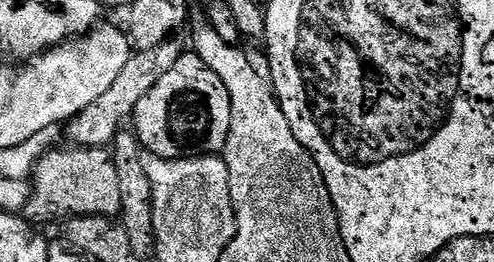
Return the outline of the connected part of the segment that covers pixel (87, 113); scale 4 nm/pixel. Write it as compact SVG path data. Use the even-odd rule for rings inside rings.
M172 37L153 49L135 51L125 69L121 69L117 81L113 81L113 86L107 92L101 93L101 97L97 97L93 105L81 109L81 113L67 120L66 142L71 142L68 144L76 148L110 148L119 132L128 126L129 120L134 116L137 101L141 101L141 97L145 97L145 93L149 93L149 89L153 89L153 85L157 85L157 81L161 81L161 77L165 77L165 73L169 73L169 69L173 69L173 65L177 65L179 58L184 55L185 47L182 47L177 40L178 38Z

